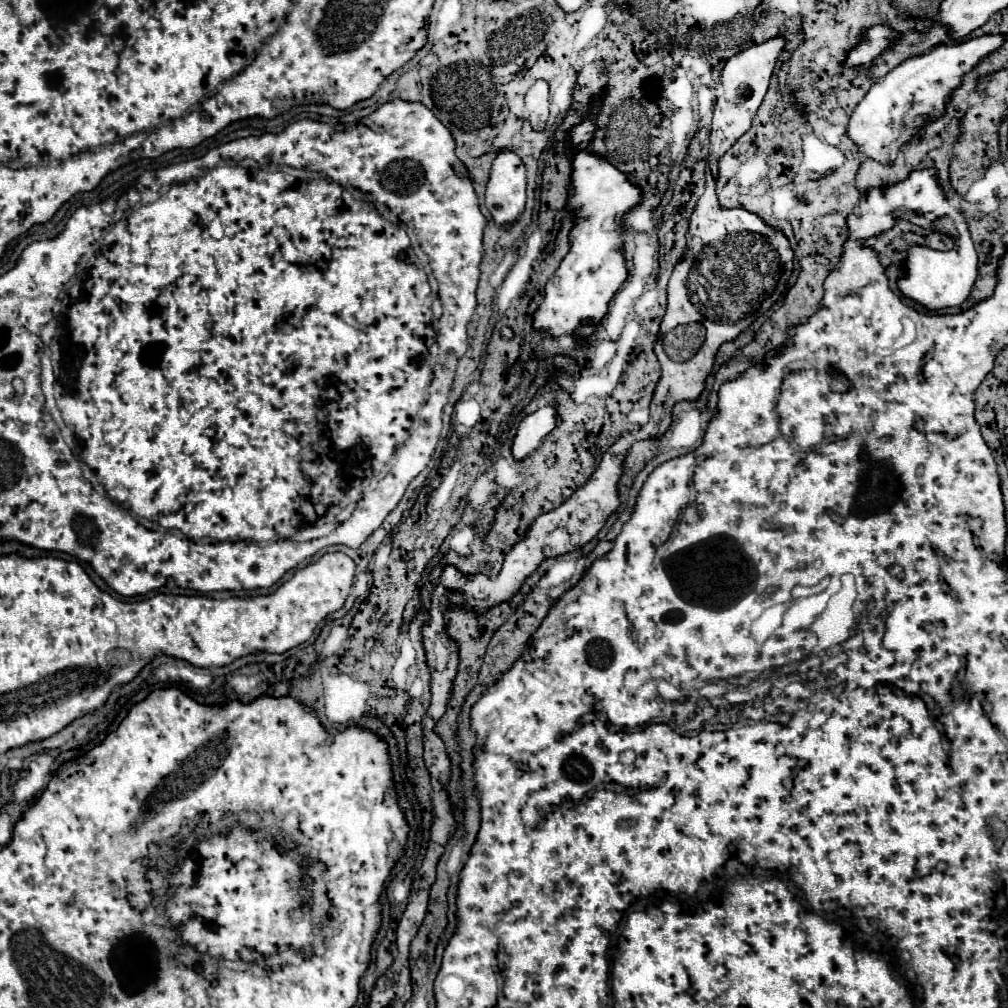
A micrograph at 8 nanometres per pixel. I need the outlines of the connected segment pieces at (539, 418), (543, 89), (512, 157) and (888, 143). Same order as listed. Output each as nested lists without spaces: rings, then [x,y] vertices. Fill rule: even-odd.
[[[544,406],[538,412],[524,416],[512,446],[514,458],[526,458],[532,450],[540,446],[544,436],[554,428],[554,414],[556,410],[552,406]]]
[[[536,80],[526,92],[526,110],[534,130],[542,130],[548,120],[548,82]]]
[[[500,148],[490,180],[486,184],[486,208],[498,224],[508,224],[518,220],[526,204],[526,174],[522,158],[508,150]]]
[[[984,34],[970,40],[960,40],[954,44],[938,44],[922,56],[910,56],[910,60],[904,60],[902,64],[898,64],[894,70],[890,70],[882,78],[882,82],[876,82],[868,90],[868,94],[862,98],[862,102],[856,106],[856,110],[850,116],[848,136],[858,144],[860,152],[866,154],[866,158],[874,158],[876,162],[884,166],[892,164],[896,160],[898,148],[906,144],[910,136],[914,136],[914,128],[918,128],[918,116],[938,116],[938,112],[946,108],[946,100],[950,100],[952,92],[962,84],[962,78],[970,70],[974,70],[988,54],[1000,50],[1004,42],[1006,42],[1006,34]]]

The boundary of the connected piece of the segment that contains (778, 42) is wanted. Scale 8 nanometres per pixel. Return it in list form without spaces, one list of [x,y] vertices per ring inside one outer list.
[[[774,36],[762,44],[750,46],[738,54],[734,54],[724,70],[722,70],[722,92],[718,96],[714,118],[712,118],[712,134],[710,134],[710,156],[708,160],[720,160],[720,156],[744,134],[748,132],[754,112],[758,112],[770,84],[770,76],[774,72],[774,66],[778,62],[778,56],[782,54],[786,46],[784,36]]]

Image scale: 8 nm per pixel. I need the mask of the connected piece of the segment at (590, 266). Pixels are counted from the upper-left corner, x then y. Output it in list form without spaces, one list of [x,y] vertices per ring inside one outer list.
[[[568,234],[570,252],[560,262],[558,270],[546,284],[542,304],[532,316],[534,330],[542,330],[554,338],[570,336],[578,340],[576,332],[584,322],[598,326],[608,310],[608,302],[628,278],[628,266],[624,258],[622,234]]]

